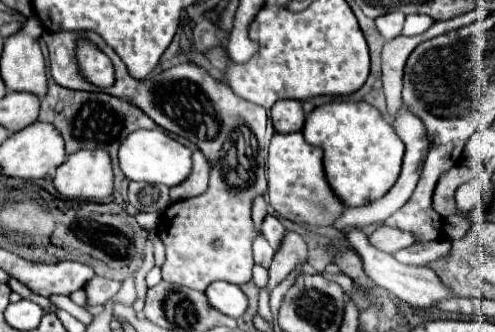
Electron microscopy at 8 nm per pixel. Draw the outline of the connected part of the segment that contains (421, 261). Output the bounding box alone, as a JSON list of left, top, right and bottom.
[394,239,450,265]

